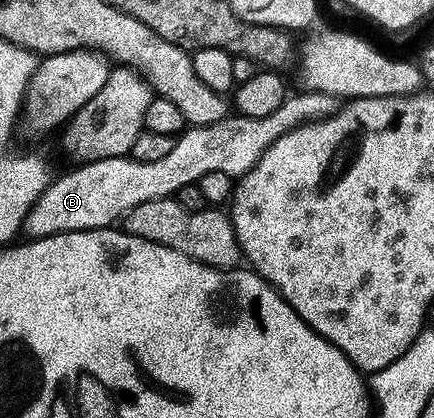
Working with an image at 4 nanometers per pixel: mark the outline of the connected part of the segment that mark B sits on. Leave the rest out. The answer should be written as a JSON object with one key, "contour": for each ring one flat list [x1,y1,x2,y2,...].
{"contour":[[317,90,299,93,289,93,278,112,270,112,270,116,227,116,209,126,185,129,176,138,170,156,162,156,162,160,154,160,154,164,142,164,131,156,125,156,99,158,97,162,77,165,77,170,49,181,47,189,40,194,24,218,23,233,33,239,75,230,102,230,119,223,124,215,138,208,138,204,173,197,183,185,199,183,200,178,208,172,226,172,233,180,243,178,250,168,254,168,254,164,258,164,274,140,296,126,329,118,338,109,335,94,323,94]]}

